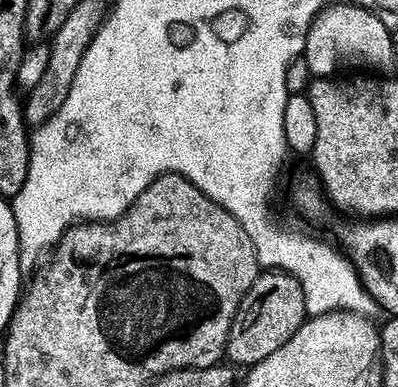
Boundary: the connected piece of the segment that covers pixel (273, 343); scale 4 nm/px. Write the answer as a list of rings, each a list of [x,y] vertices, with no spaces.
[[[283,272],[261,273],[254,288],[250,288],[250,292],[242,300],[230,328],[227,361],[237,362],[243,368],[262,364],[262,360],[274,356],[278,348],[285,346],[304,327],[308,317],[306,296],[298,279]]]

